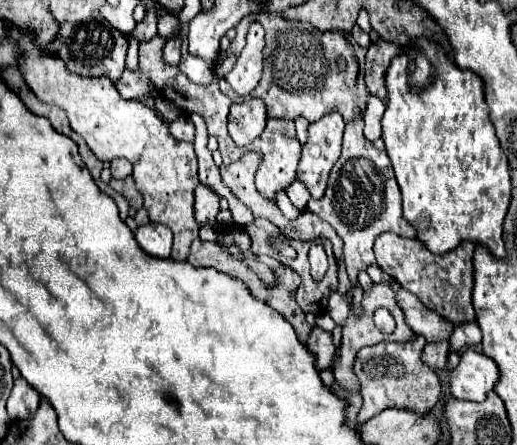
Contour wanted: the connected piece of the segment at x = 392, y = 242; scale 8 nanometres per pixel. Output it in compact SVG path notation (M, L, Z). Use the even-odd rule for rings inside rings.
M393 232L381 234L375 240L375 256L377 264L393 278L397 280L405 290L415 294L425 308L431 308L439 316L443 316L449 324L461 326L465 322L475 322L475 310L471 302L471 290L473 290L473 242L459 244L459 248L453 248L451 252L443 256L435 256L419 244L419 240L409 240L403 236L397 236Z

